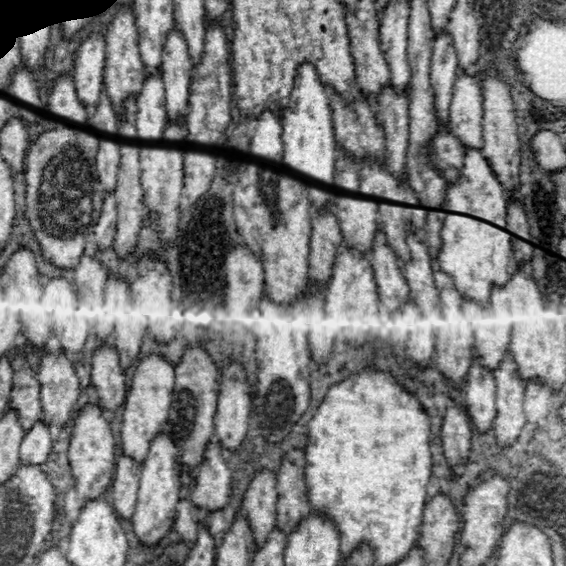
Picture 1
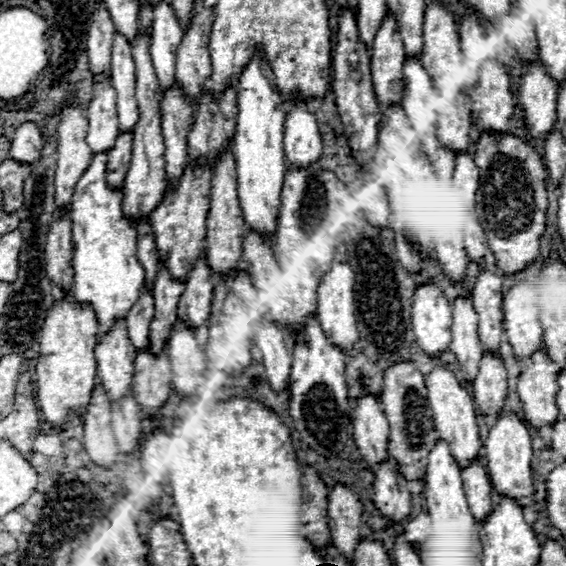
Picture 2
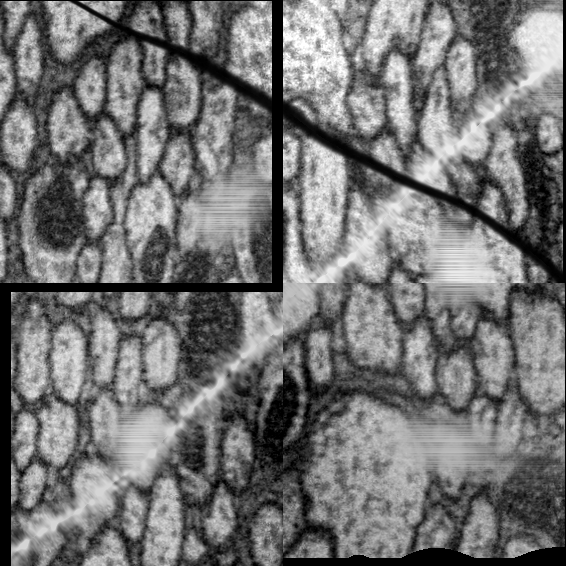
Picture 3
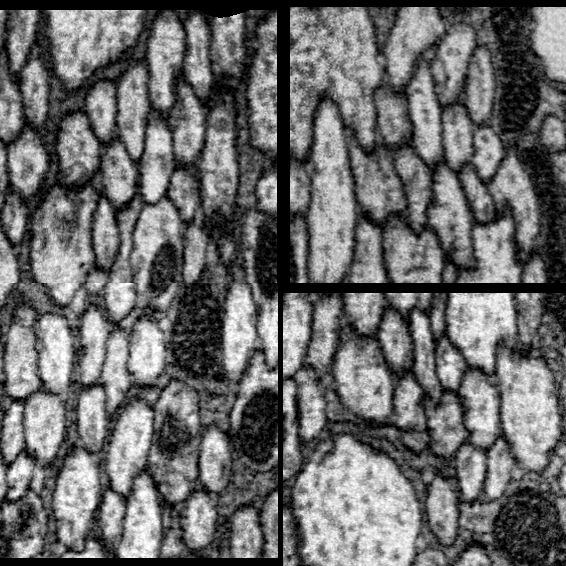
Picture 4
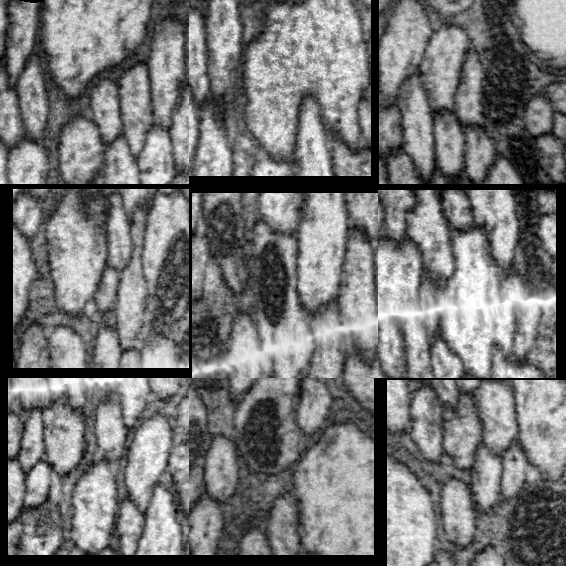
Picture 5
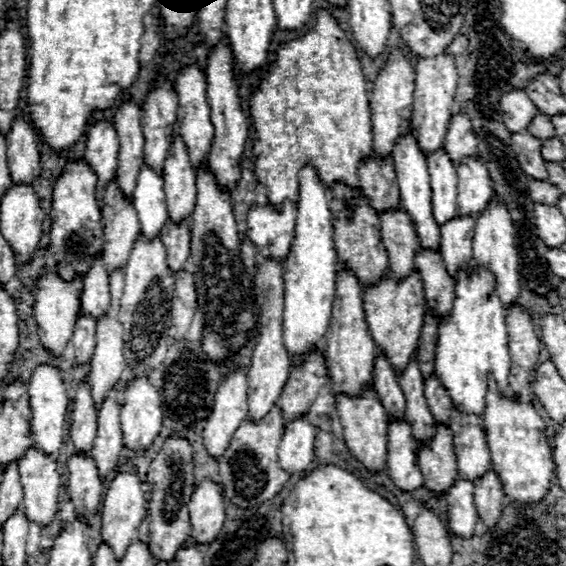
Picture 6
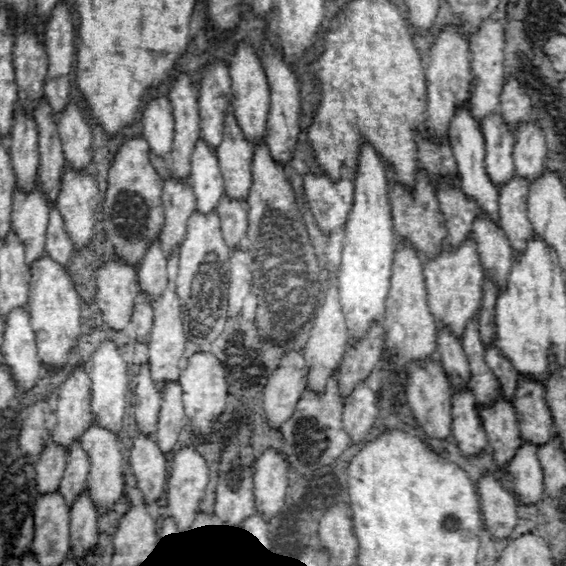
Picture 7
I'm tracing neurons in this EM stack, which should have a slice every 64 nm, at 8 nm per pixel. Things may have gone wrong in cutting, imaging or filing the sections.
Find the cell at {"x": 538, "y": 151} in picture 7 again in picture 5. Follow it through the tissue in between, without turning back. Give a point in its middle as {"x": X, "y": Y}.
{"x": 480, "y": 153}

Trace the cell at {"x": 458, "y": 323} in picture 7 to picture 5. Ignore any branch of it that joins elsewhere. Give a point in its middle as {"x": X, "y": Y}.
{"x": 392, "y": 276}

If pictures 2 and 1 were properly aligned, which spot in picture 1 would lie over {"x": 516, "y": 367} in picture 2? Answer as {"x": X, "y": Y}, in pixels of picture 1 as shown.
{"x": 80, "y": 376}

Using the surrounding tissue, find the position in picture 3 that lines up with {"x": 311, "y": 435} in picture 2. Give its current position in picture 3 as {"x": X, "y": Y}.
{"x": 287, "y": 420}

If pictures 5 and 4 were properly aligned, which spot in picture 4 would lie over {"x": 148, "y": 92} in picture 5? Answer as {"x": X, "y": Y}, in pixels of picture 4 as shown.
{"x": 148, "y": 106}

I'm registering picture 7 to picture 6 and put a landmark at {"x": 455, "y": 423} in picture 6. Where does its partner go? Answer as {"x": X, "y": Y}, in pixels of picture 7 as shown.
{"x": 516, "y": 374}

